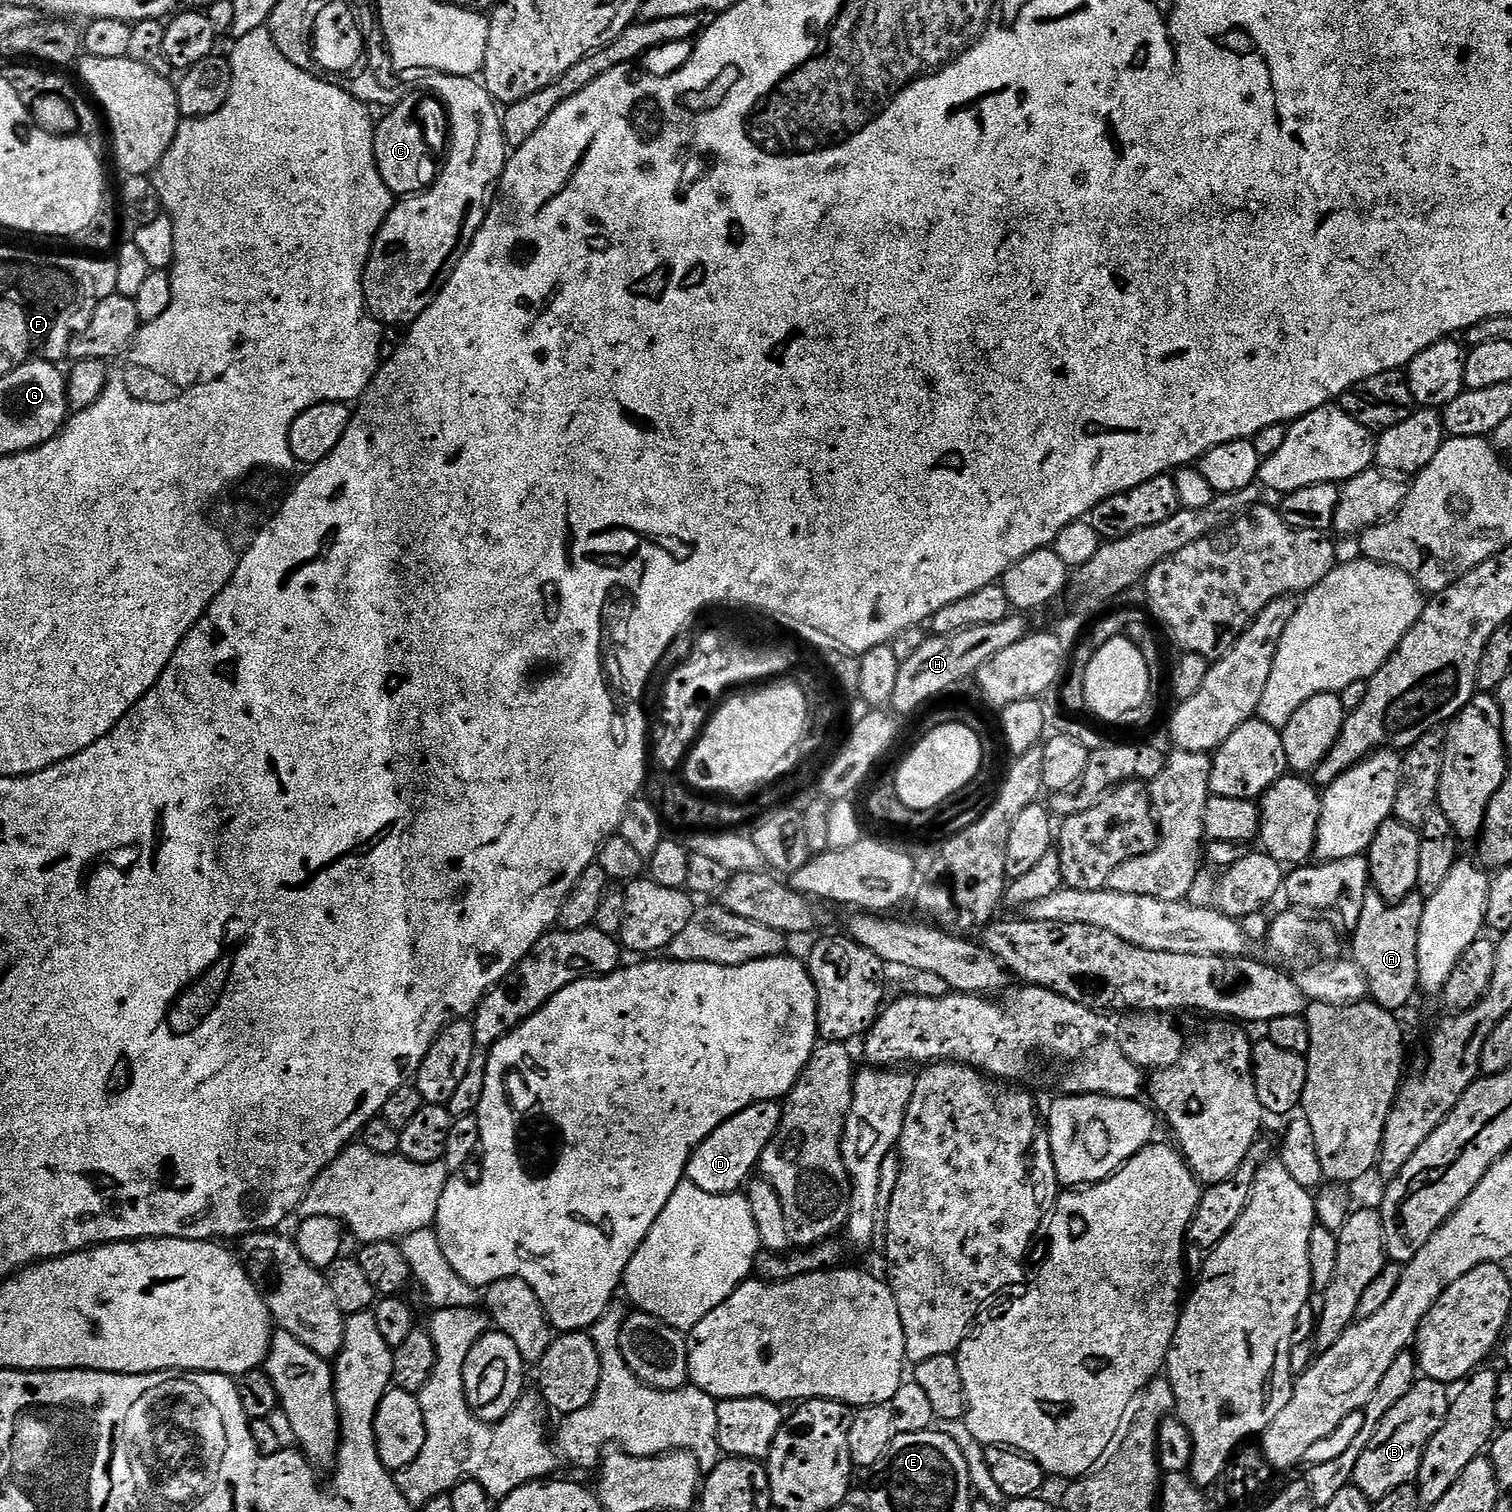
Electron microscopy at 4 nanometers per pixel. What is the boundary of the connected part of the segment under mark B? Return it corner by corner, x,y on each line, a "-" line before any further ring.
1427,1378
1417,1379
1406,1398
1390,1406
1378,1430
1374,1430
1374,1438
1370,1438
1366,1450
1362,1450
1354,1466
1351,1483
1373,1502
1386,1498
1386,1494
1390,1494
1390,1490
1398,1490
1398,1486
1413,1483
1430,1438
1434,1438
1446,1422
1449,1403
1449,1385

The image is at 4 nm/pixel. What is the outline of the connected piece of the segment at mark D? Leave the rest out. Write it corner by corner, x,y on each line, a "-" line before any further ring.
763,1100
746,1106
746,1110
722,1122
714,1134
707,1136
697,1148
692,1149
686,1179
698,1186
698,1190
706,1190
710,1194
739,1193
757,1171
762,1150
766,1150
774,1138
781,1118
782,1107
777,1101

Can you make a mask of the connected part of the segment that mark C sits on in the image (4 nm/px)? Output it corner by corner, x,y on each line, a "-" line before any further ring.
400,98
385,112
388,113
381,120
379,117
374,134
374,158
378,174
382,174
382,182
386,182
396,198
407,198
428,191
438,175
438,160
436,164
432,148
424,137
424,128
416,121
415,102

